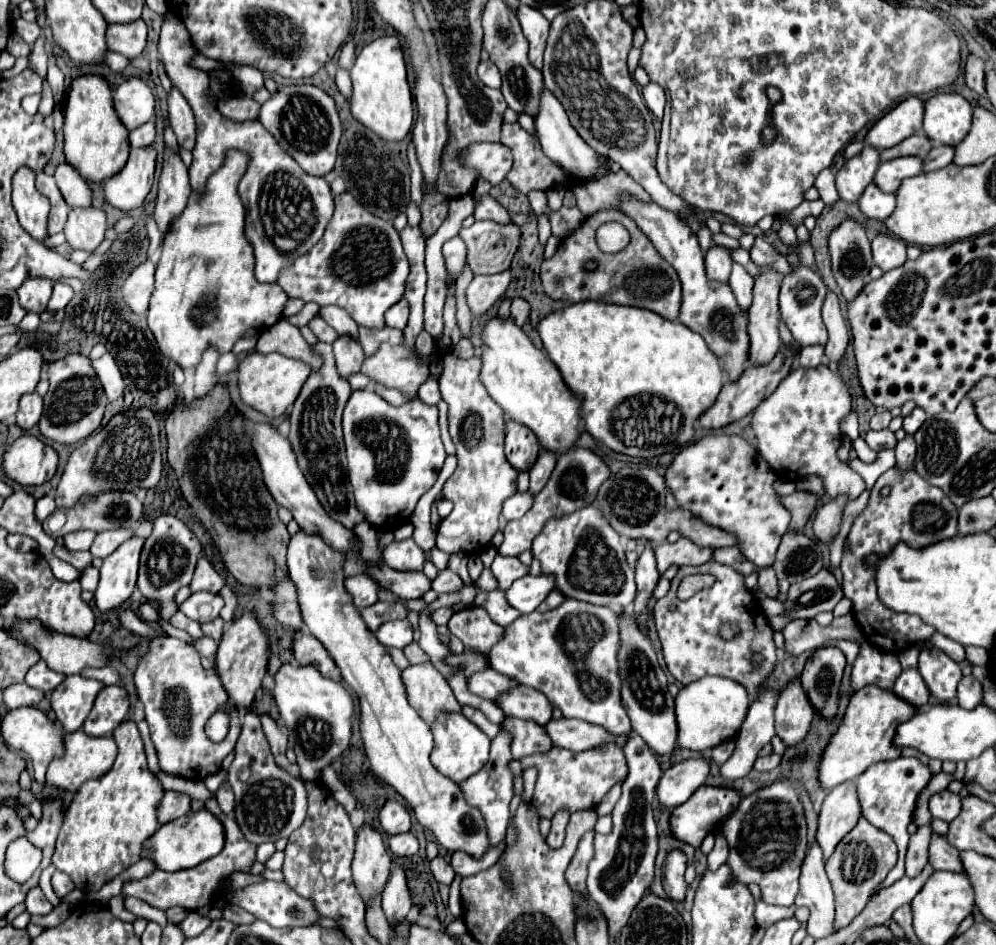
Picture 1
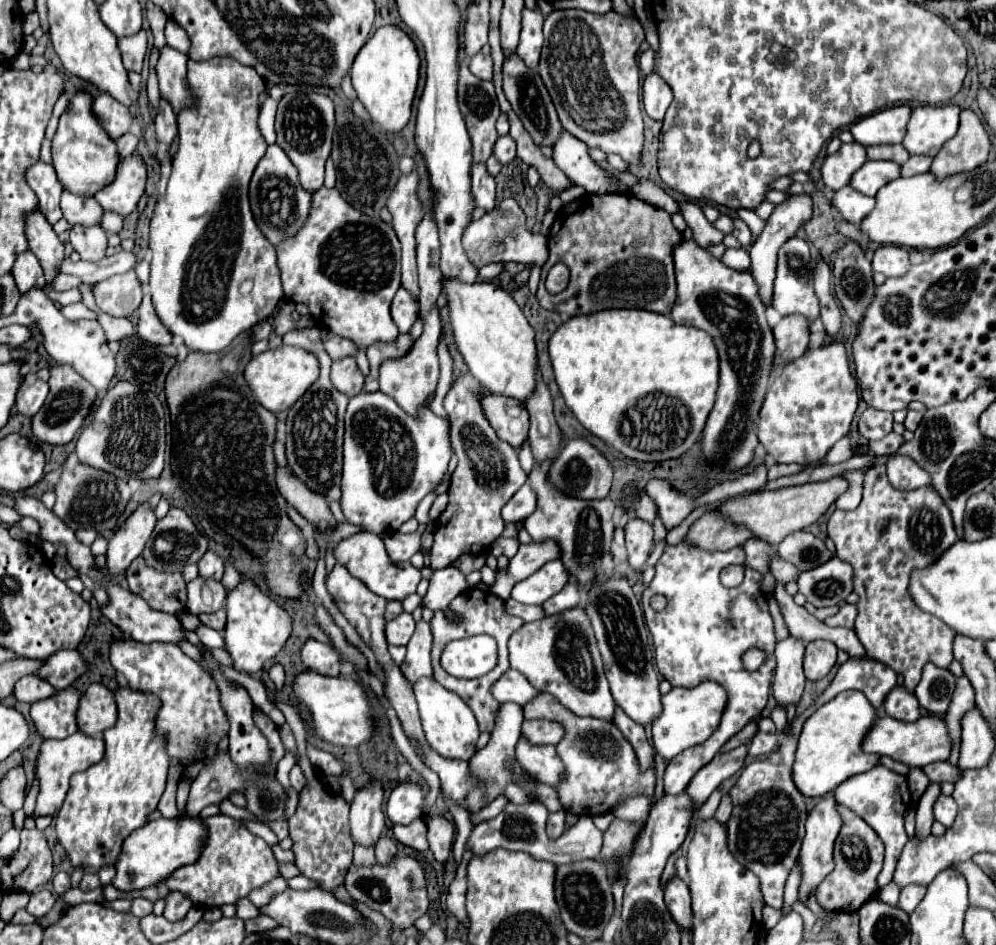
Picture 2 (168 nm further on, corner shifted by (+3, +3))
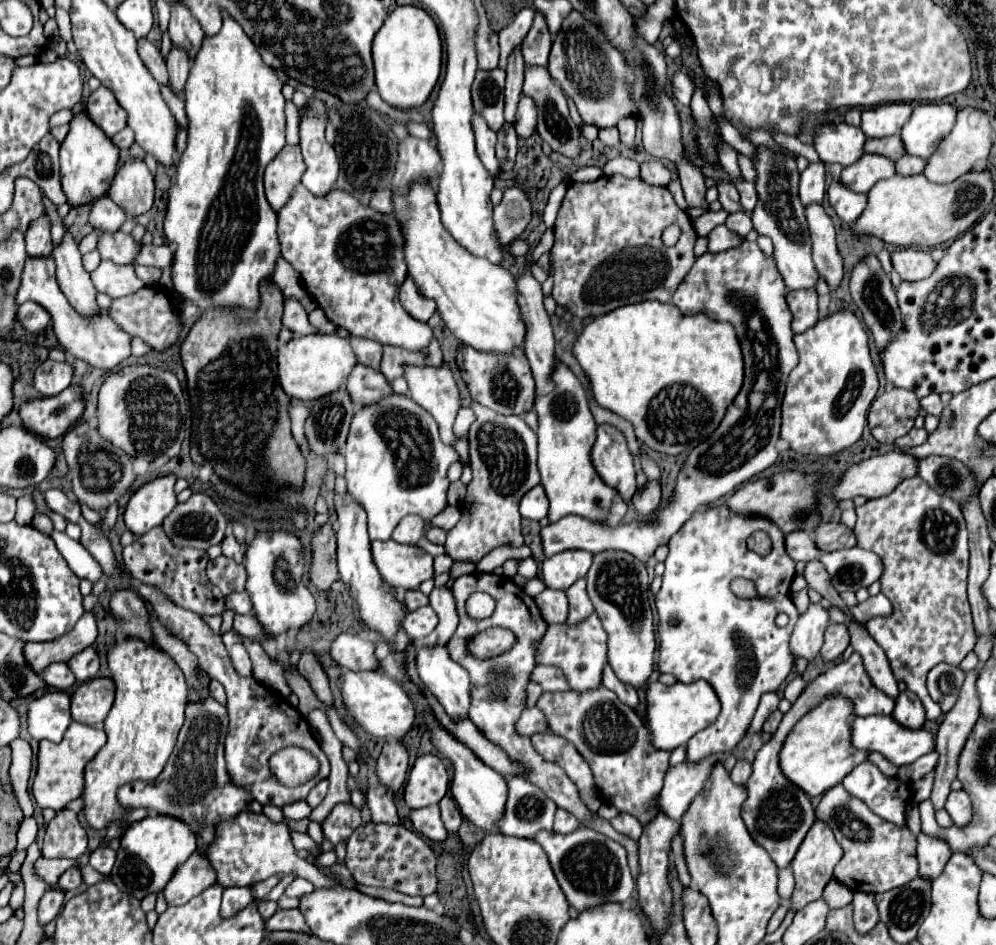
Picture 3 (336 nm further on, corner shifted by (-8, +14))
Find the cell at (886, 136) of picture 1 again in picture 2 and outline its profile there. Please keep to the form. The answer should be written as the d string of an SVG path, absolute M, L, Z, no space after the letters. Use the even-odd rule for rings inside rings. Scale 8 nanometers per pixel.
M896 105L892 109L884 109L860 119L850 127L850 131L854 139L864 147L902 143L910 113L910 105Z

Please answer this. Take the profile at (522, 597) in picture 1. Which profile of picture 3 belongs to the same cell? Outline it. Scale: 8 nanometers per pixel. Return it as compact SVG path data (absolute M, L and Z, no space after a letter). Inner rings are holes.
M565 550L543 562L541 578L547 588L567 590L575 580L583 578L591 566L593 554L587 550Z

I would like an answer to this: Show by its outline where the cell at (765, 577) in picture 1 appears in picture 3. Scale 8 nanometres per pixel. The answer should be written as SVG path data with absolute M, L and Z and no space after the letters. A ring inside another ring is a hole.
M829 608L829 616L833 622L843 622L847 624L849 632L851 632L851 646L863 656L863 664L865 664L865 670L871 678L871 682L883 692L887 694L889 698L897 700L899 696L899 688L897 688L897 680L887 664L887 656L883 652L883 648L871 638L871 634L867 630L863 630L861 626L857 624L851 624L843 612L839 608Z

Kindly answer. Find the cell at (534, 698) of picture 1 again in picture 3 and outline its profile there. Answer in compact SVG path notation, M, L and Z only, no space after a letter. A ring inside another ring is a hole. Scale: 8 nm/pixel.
M605 686L591 692L543 692L537 706L547 718L549 732L567 738L587 760L603 800L647 826L657 816L655 796L663 788L671 752L657 750L651 744L645 722L637 712Z

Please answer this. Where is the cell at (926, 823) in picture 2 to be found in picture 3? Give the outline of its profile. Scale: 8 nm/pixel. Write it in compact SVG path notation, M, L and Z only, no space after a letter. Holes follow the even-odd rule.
M971 670L963 682L963 688L961 688L961 694L959 694L959 700L955 704L955 708L951 712L945 714L941 726L939 726L939 732L937 732L937 738L935 738L935 750L939 752L939 762L937 762L937 768L935 768L935 786L933 786L933 792L931 792L931 802L935 804L935 808L943 808L947 796L949 796L949 786L951 782L955 780L955 774L957 774L957 758L963 750L963 744L971 732L971 728L975 726L977 718L979 718L979 696L977 696L977 688L975 688L975 682L977 682L977 672Z

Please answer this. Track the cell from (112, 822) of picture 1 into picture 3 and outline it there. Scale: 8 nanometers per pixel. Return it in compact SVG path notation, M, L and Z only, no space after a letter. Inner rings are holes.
M125 638L123 642L115 642L109 646L107 652L107 666L111 670L111 680L115 682L115 702L111 712L105 718L105 734L107 734L107 744L101 748L99 754L87 764L85 768L85 790L83 790L83 800L85 800L85 818L91 828L101 830L107 828L115 818L121 818L127 810L119 808L119 802L115 798L117 788L131 782L131 780L147 780L153 782L161 772L163 766L167 764L177 734L183 726L185 720L185 704L187 704L187 684L181 668L167 656L163 650L139 640L139 638Z

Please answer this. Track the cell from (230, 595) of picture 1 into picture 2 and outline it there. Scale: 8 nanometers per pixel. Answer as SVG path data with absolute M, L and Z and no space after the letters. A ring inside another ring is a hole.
M226 567L226 573L224 573L224 577L222 577L222 583L224 583L224 587L226 587L228 593L230 593L232 589L236 589L238 581L240 581L240 573L238 573L234 567Z

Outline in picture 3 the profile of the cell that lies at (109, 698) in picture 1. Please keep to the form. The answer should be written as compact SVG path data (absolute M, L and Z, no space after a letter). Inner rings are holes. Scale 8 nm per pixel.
M109 678L83 682L71 694L71 718L81 724L101 726L115 700L115 684Z

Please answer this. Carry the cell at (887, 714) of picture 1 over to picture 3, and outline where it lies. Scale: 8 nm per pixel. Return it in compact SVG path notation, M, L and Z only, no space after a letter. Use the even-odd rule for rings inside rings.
M833 696L807 712L807 716L803 716L803 720L799 720L787 734L779 752L779 768L787 780L797 788L803 788L807 796L821 796L837 786L857 764L867 760L867 752L851 748L851 720L853 704L843 696Z

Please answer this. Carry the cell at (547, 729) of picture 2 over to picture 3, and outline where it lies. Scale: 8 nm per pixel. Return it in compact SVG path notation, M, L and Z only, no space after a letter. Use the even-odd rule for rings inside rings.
M525 708L521 712L521 718L515 722L515 730L521 736L533 736L537 732L547 732L545 716L539 712L539 708Z

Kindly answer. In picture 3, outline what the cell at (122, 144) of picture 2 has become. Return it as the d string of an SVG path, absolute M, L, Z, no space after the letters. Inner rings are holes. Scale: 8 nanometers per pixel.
M125 128L125 130L121 130L119 134L115 134L115 136L111 138L111 142L117 144L119 150L125 150L125 148L129 148L129 146L133 144L133 134L129 132L129 128Z

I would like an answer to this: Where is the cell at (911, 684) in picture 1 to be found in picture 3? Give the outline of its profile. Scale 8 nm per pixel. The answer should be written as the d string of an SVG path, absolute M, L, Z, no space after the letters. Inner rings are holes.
M905 690L905 692L899 694L899 698L895 702L893 718L899 720L899 724L903 724L903 728L919 730L925 724L923 704L909 690Z

